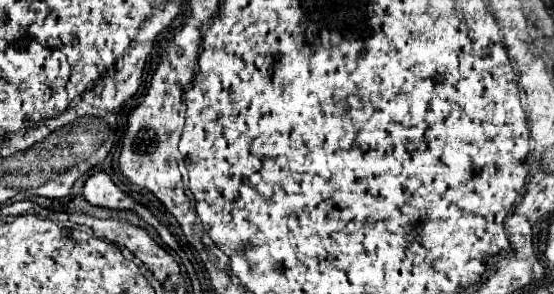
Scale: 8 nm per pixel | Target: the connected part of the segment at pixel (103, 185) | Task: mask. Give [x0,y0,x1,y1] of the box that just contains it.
[81,171,181,253]

